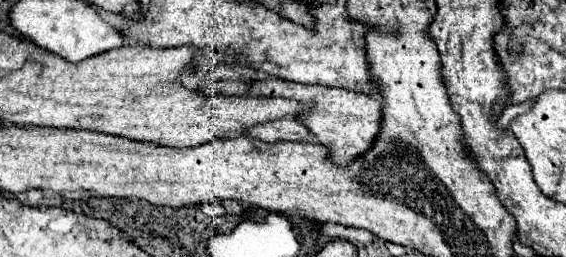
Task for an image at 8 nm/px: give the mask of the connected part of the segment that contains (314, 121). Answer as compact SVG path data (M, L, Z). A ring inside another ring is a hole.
M268 79L268 81L256 81L250 85L250 95L266 95L266 97L286 97L296 99L302 103L312 103L310 113L300 115L300 121L310 127L312 135L330 149L330 159L338 165L352 163L356 157L364 155L368 147L372 147L376 135L380 135L382 125L382 105L362 93L346 91L346 89L334 89L334 87L322 87L322 85L302 85L286 79Z

